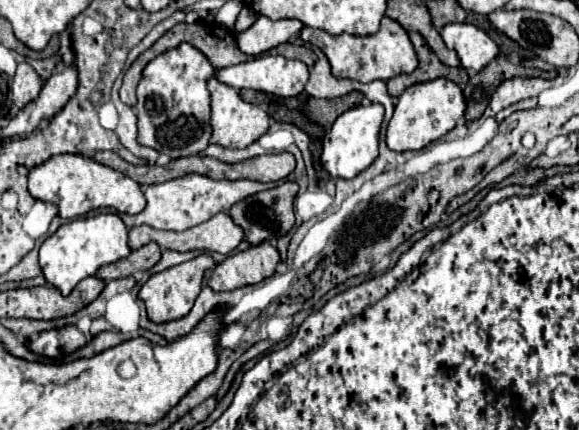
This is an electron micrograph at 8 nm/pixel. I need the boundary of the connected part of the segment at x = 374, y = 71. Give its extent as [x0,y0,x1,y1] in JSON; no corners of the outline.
[308,17,418,83]

